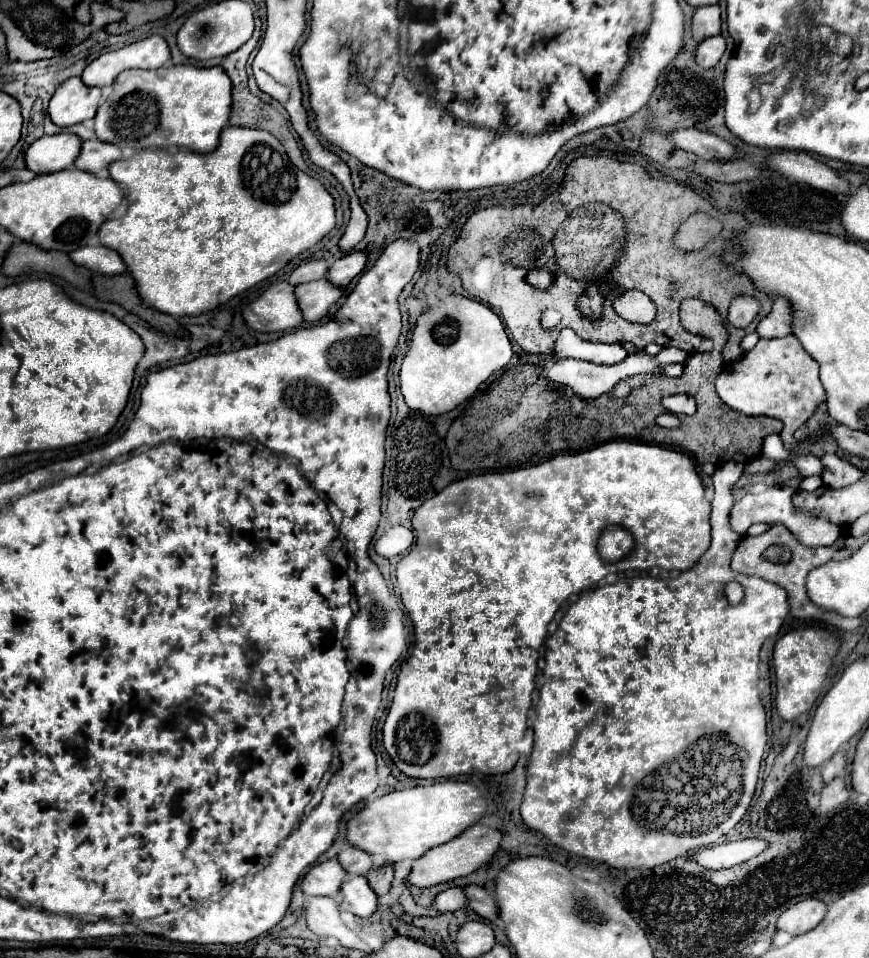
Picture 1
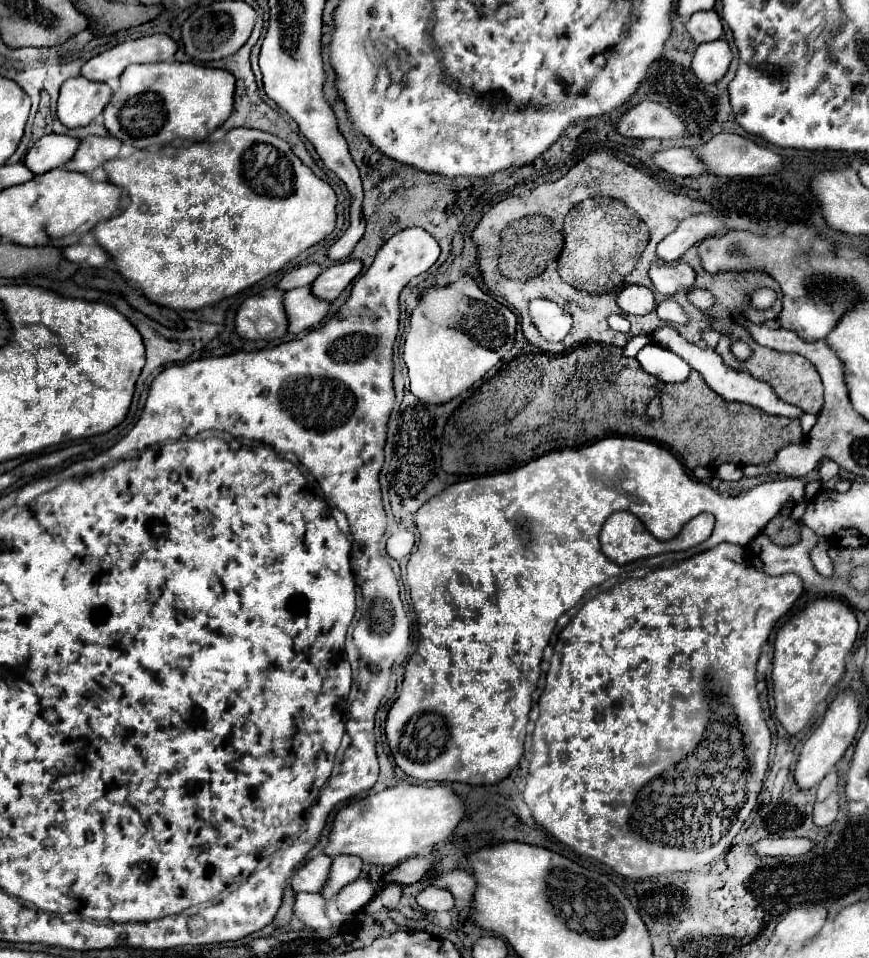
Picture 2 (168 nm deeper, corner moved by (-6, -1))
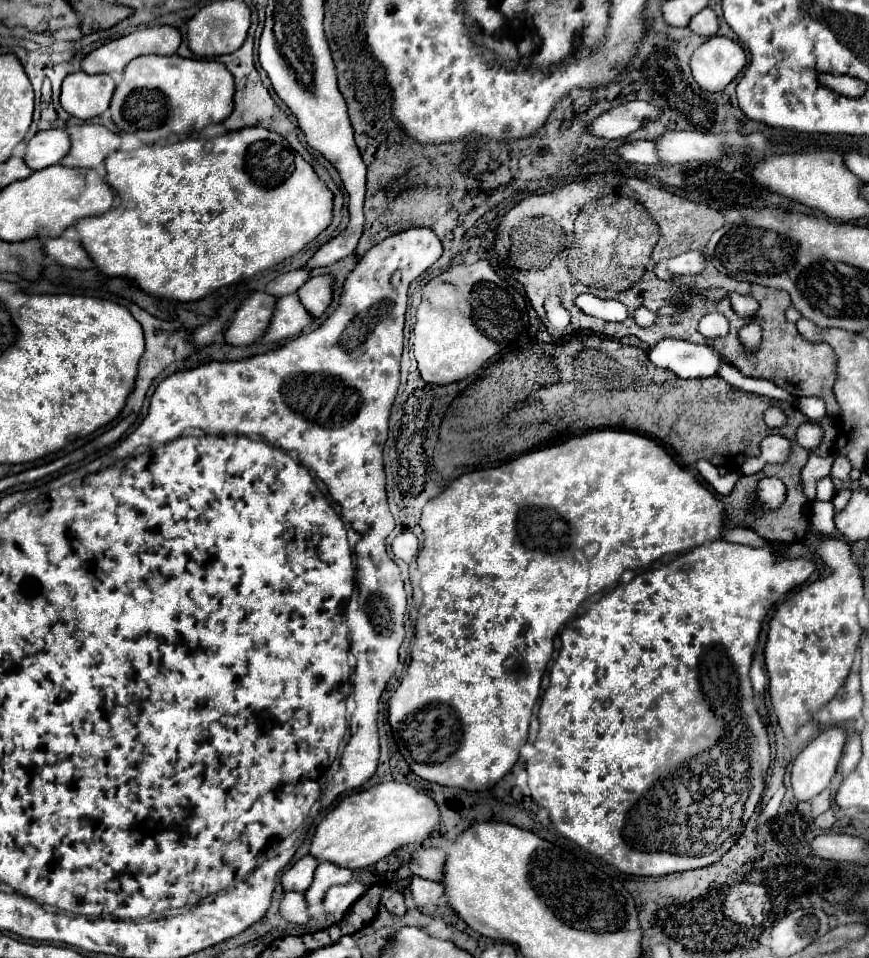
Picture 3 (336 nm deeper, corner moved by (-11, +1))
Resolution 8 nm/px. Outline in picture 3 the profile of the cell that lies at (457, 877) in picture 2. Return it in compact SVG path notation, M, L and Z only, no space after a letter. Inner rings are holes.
M418 847L410 855L410 871L422 879L442 881L442 867L444 867L446 853L436 847Z

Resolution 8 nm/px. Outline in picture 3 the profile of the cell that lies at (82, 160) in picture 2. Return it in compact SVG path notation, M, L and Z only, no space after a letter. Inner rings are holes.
M98 123L68 125L66 133L72 143L68 155L62 159L66 167L96 169L110 153L120 149L120 135Z

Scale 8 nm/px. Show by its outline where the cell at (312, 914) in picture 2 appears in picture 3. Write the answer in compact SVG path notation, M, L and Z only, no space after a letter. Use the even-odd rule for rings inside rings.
M284 893L282 901L280 901L280 917L288 923L308 923L308 913L306 913L306 903L304 903L304 895L302 893Z

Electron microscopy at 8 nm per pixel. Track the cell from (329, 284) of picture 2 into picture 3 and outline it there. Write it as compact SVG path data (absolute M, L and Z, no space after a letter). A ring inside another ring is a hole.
M320 275L320 277L308 279L300 287L300 291L296 291L300 303L312 317L320 317L326 311L326 307L330 305L330 299L332 299L330 285L332 285L332 279L326 275Z

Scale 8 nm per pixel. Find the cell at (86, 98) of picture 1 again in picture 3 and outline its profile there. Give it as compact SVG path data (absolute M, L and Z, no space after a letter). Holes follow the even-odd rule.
M76 71L62 81L60 103L72 117L86 121L108 109L112 93L114 81L110 75L88 75L84 71Z

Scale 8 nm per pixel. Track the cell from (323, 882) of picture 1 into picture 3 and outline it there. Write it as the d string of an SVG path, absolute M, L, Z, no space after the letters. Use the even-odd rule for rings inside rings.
M306 855L306 857L298 859L288 871L284 871L280 877L284 891L304 893L312 883L312 873L316 869L316 863L318 863L318 859L312 859L310 855Z

